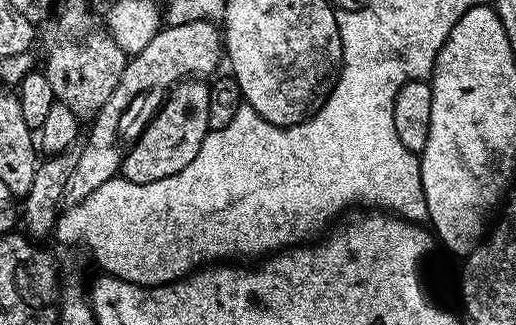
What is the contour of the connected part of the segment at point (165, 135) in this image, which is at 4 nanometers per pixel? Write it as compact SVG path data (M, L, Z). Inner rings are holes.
M194 76L178 82L169 91L165 102L161 105L157 115L145 125L141 137L133 143L131 149L126 153L121 165L120 177L131 180L135 184L151 184L155 180L167 180L167 176L175 176L199 156L199 148L203 140L209 134L209 121L207 120L207 107L209 103L209 82Z

